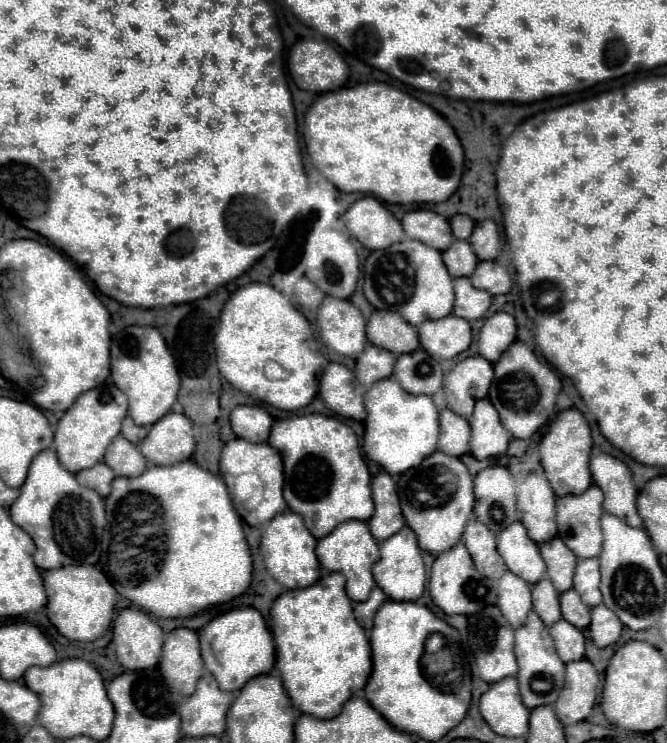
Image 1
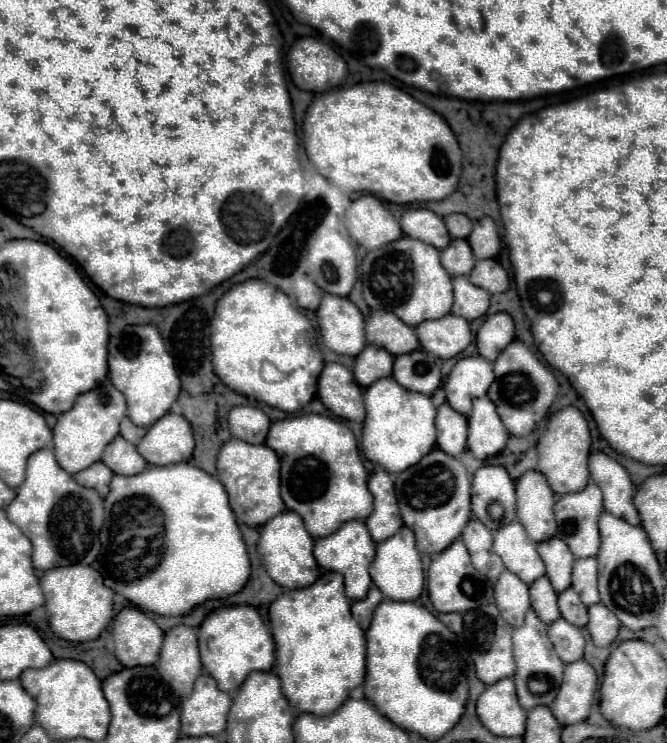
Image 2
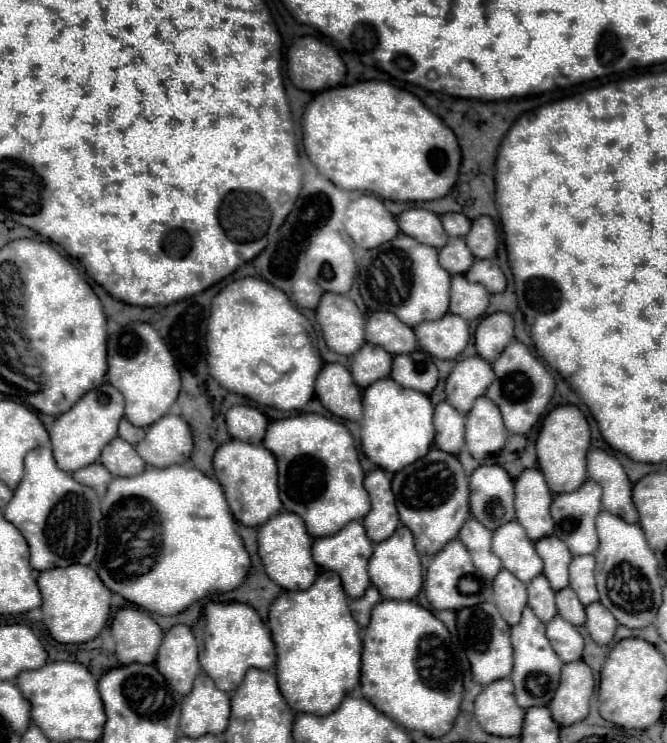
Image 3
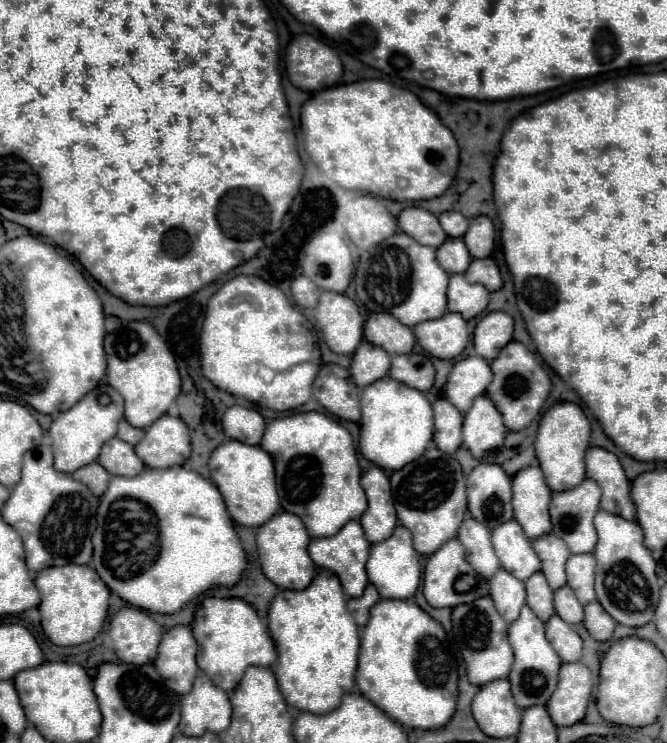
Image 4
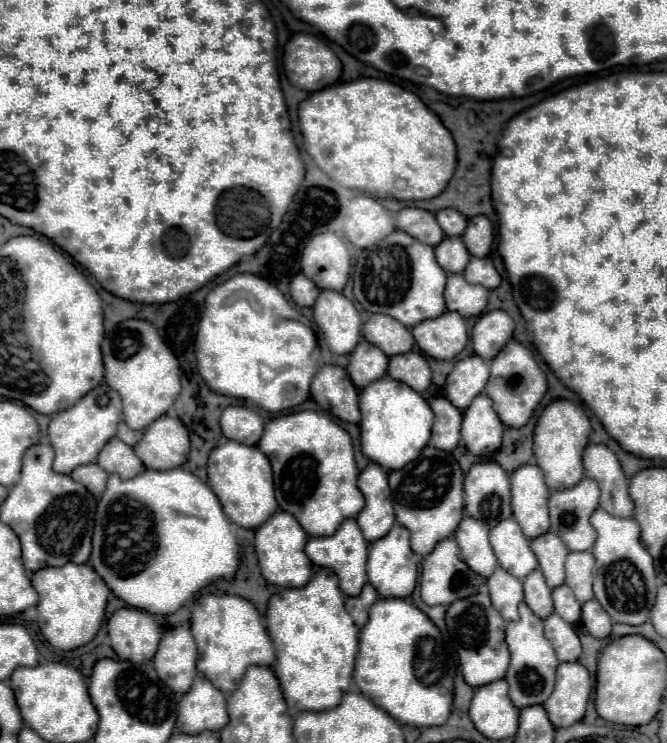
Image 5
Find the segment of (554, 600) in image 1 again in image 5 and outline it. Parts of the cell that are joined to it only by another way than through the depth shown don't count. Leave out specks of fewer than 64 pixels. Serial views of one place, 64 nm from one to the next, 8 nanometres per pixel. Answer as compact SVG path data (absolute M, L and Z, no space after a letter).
M534 570L528 578L524 578L524 602L538 618L548 618L552 614L552 590L544 580L540 570Z

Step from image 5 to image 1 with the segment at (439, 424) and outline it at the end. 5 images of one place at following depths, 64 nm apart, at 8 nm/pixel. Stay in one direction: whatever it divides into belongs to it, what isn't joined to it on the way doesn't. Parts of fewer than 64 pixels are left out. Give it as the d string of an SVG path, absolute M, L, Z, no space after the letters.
M444 408L440 412L440 438L438 450L450 456L464 456L468 454L470 442L470 424L466 418L460 418L452 410Z

